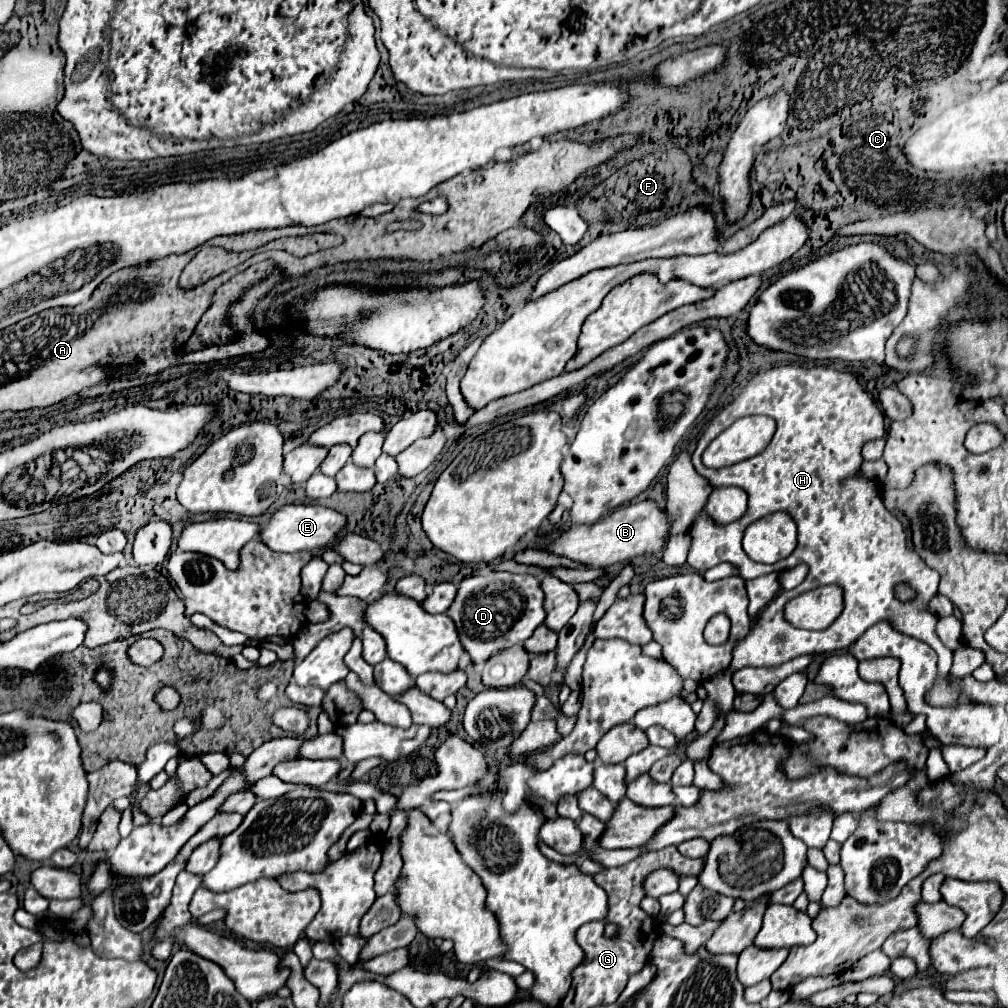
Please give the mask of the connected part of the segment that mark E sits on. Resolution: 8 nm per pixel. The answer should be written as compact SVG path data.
M286 504L278 508L270 522L260 528L260 540L272 548L274 552L300 552L300 550L316 550L322 546L330 546L336 540L338 530L346 524L346 518L332 508L324 506L304 506L304 504Z

